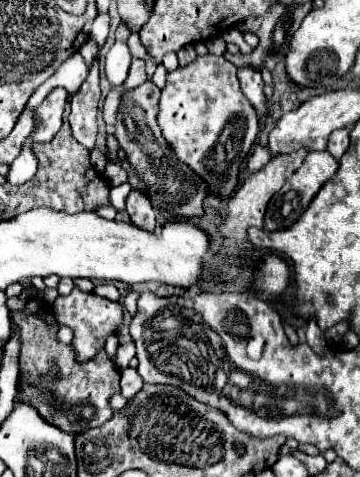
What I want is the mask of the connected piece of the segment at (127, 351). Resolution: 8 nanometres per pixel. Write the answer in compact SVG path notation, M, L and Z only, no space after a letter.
M127 342L127 344L121 344L121 346L117 348L115 362L117 362L119 368L125 368L133 356L135 356L135 342Z

